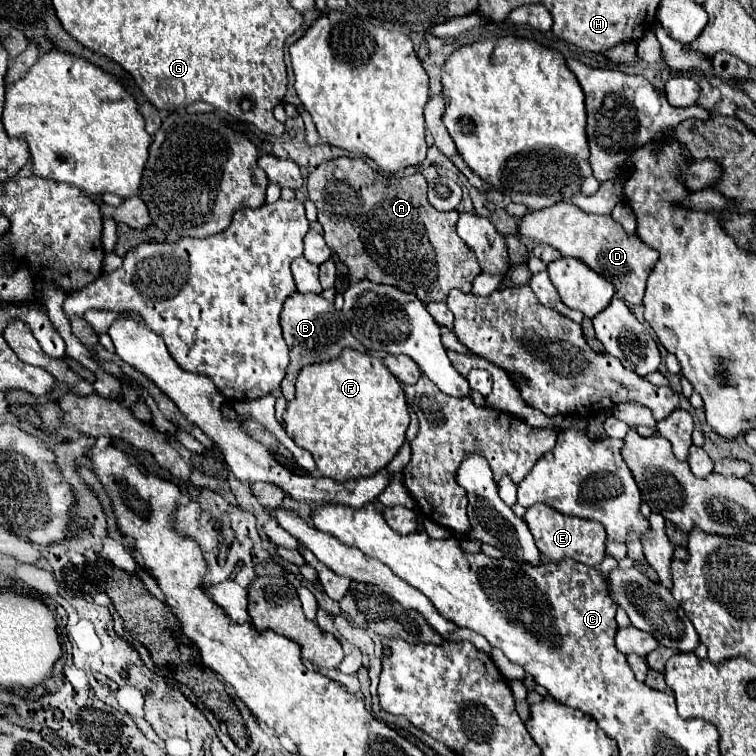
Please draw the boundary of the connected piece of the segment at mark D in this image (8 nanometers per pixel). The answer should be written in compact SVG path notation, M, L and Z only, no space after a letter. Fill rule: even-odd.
M557 203L547 209L529 211L519 225L519 233L531 241L553 245L561 255L571 255L585 261L593 271L615 285L619 297L631 305L641 305L645 283L655 267L659 253L647 247L637 235L625 233L625 229L609 215L593 215L577 209L573 203Z

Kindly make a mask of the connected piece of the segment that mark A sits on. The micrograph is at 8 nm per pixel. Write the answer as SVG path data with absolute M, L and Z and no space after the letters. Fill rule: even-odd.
M337 157L323 161L307 177L309 197L317 205L317 221L323 225L323 237L333 253L349 267L353 279L369 279L381 285L393 285L401 291L415 293L421 303L445 301L451 289L471 293L481 265L475 253L457 237L455 223L459 213L441 213L427 201L427 181L421 173L407 177L387 177L371 169L363 159Z

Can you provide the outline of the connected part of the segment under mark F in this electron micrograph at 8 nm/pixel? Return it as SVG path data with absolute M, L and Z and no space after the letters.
M345 349L337 359L313 363L301 369L295 383L295 399L287 403L283 425L287 435L303 449L307 449L321 475L347 481L357 477L371 477L385 469L405 443L405 431L409 425L409 411L405 393L397 377L385 371L383 361L369 357L357 349Z

